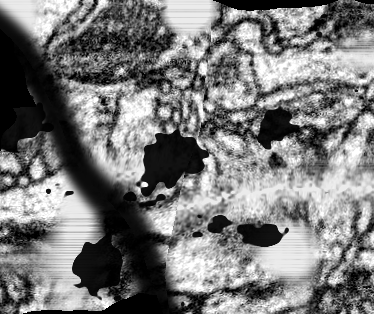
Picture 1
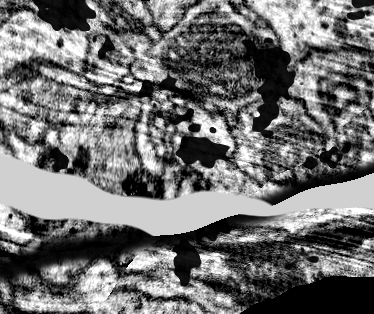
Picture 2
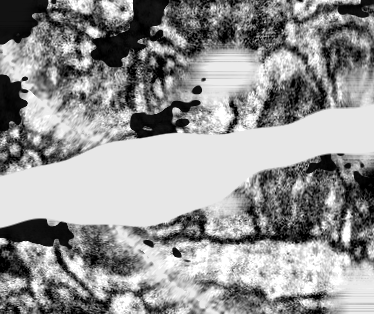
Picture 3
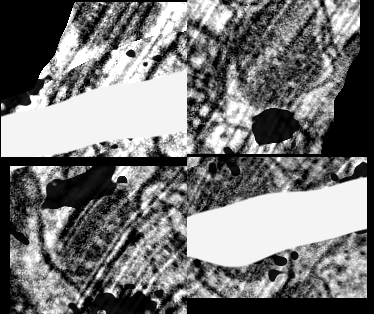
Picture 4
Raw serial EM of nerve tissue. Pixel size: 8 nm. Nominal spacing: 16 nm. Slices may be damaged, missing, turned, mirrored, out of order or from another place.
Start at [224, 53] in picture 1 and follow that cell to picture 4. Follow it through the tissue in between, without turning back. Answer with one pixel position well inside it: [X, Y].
[222, 140]

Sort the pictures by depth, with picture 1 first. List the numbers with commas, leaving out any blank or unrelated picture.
1, 2, 3, 4

